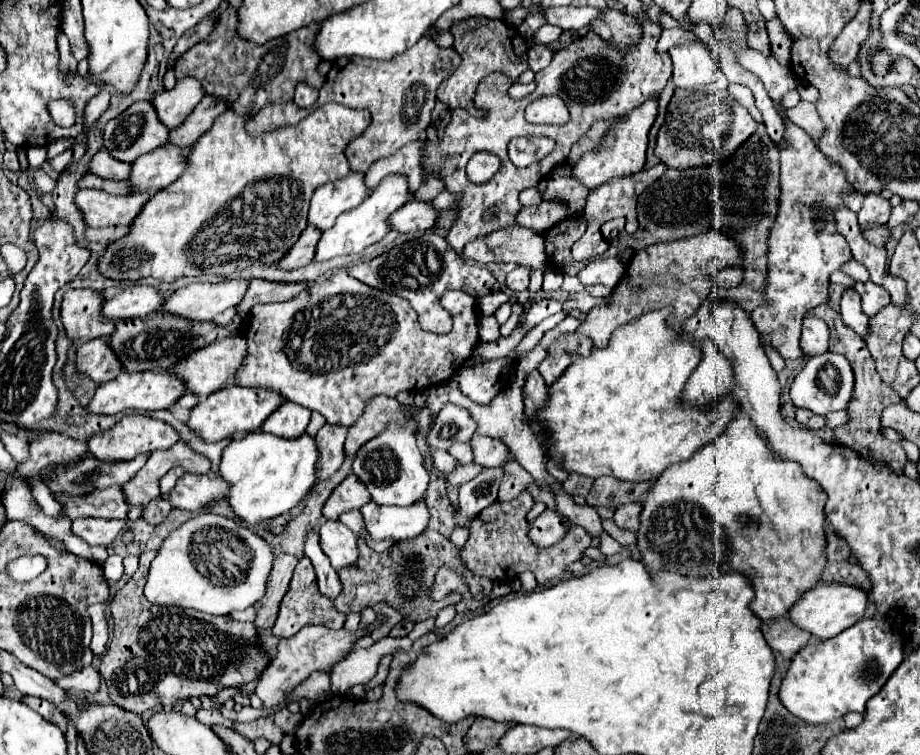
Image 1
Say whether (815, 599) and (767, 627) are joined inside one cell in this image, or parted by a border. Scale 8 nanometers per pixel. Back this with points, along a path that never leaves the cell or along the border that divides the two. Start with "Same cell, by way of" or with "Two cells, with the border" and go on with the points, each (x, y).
Two cells, with the border (787, 617), (792, 621), (792, 624), (795, 624), (796, 626), (798, 626), (798, 628), (801, 628), (802, 630), (807, 630), (811, 634), (812, 640)

